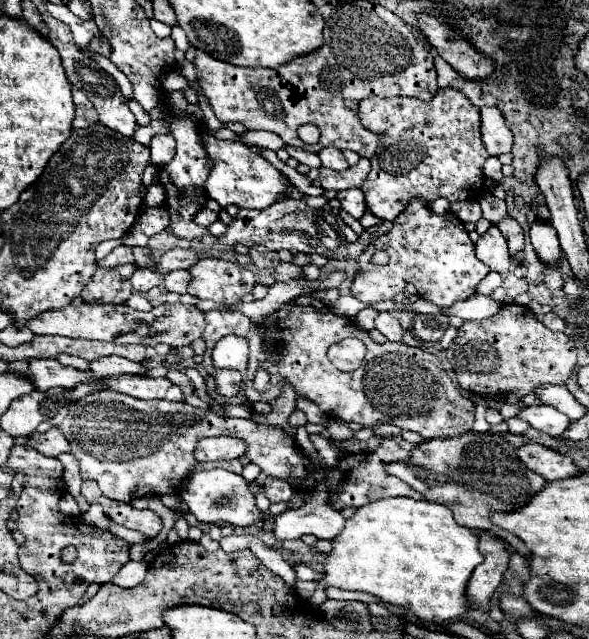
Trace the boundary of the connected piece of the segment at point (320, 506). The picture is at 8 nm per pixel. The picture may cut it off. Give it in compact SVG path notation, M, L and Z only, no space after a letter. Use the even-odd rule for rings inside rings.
M323 485L307 497L307 503L301 509L287 509L273 519L275 519L273 533L277 541L299 539L305 533L331 541L345 527L343 515L327 505L327 489Z

